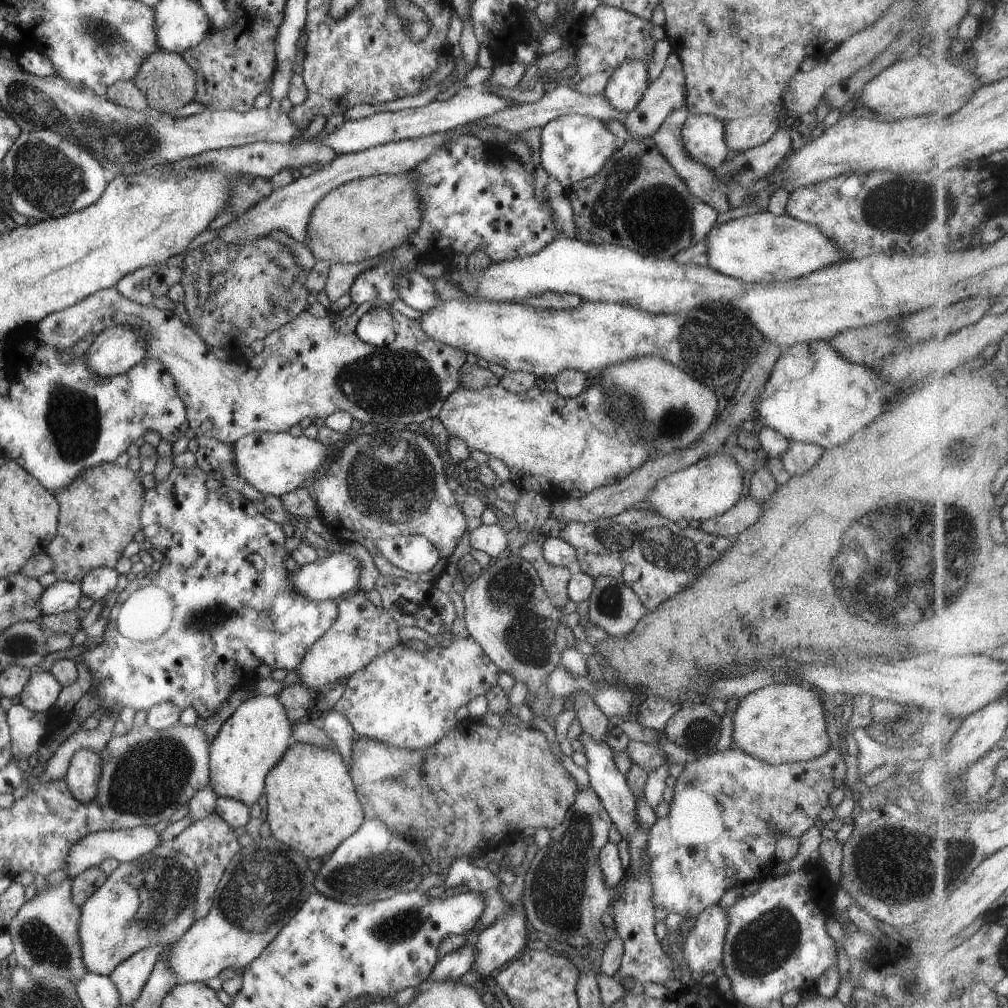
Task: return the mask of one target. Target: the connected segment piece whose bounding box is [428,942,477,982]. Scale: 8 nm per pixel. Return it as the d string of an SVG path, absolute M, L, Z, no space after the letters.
M467 942L455 952L446 954L437 960L428 977L431 982L443 982L443 980L457 980L471 968L473 956L477 954L473 948L474 942Z

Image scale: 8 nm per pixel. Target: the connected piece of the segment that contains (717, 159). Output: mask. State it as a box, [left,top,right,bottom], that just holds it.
[680,114,730,169]

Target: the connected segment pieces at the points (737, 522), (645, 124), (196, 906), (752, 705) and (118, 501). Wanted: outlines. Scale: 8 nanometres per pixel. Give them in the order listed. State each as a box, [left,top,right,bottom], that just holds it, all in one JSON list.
[[697,496,761,536],[622,51,685,139],[168,811,239,921],[730,684,830,765],[45,461,144,583]]

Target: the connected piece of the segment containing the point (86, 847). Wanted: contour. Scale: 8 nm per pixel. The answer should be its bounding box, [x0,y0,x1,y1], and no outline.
[65,826,160,879]

